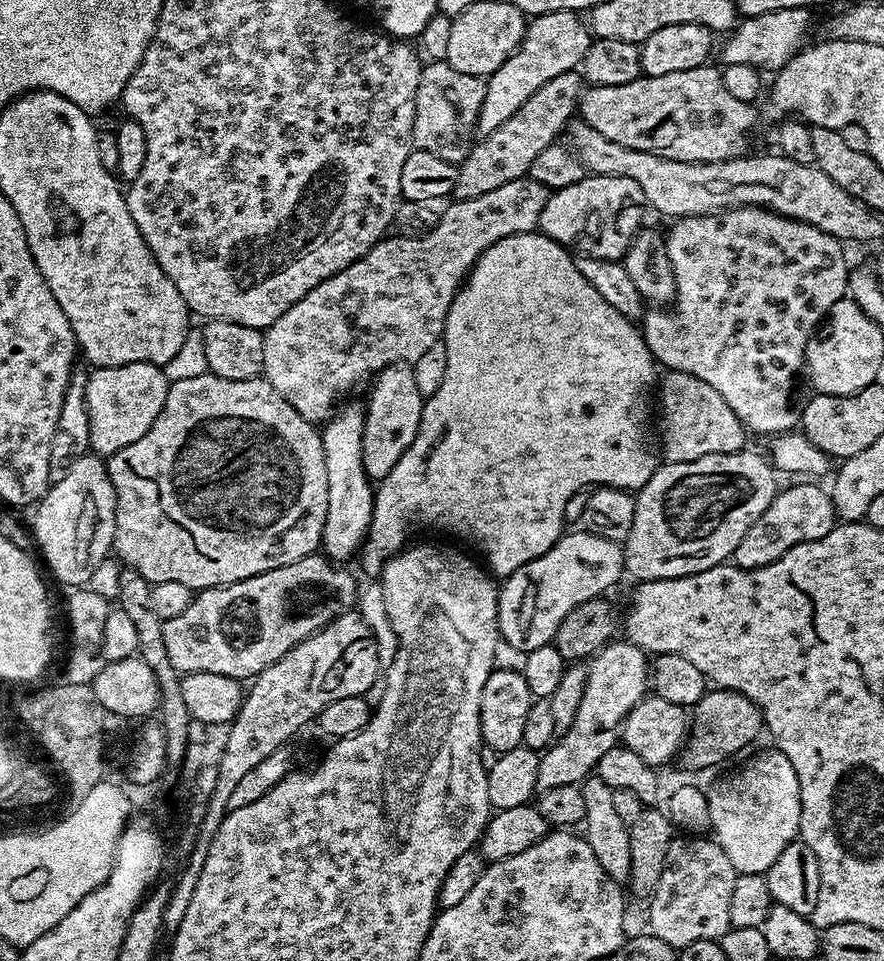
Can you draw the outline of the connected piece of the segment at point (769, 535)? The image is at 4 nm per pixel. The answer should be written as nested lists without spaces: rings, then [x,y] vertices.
[[[792,482],[789,488],[781,487],[776,497],[766,506],[766,510],[746,530],[742,542],[731,556],[731,563],[737,568],[761,568],[770,562],[778,562],[786,550],[798,546],[802,542],[810,542],[830,534],[837,523],[836,508],[832,505],[832,497],[827,491],[819,488],[816,482]]]

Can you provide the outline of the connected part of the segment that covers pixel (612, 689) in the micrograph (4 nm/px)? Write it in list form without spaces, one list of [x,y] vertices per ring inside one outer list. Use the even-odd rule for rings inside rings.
[[[609,642],[596,653],[595,656],[591,657],[590,663],[588,664],[588,677],[586,678],[586,691],[582,694],[582,703],[578,705],[578,714],[574,714],[574,722],[570,726],[570,730],[566,730],[555,742],[548,745],[547,748],[543,749],[540,761],[538,762],[538,782],[536,783],[537,793],[545,792],[546,790],[555,790],[558,786],[570,786],[571,784],[580,784],[585,781],[588,777],[593,775],[598,758],[602,758],[602,754],[606,754],[606,750],[617,747],[618,744],[618,733],[622,725],[624,725],[624,719],[626,714],[630,714],[630,710],[634,710],[634,706],[638,706],[638,702],[643,700],[645,696],[649,695],[650,692],[650,660],[649,657],[642,651],[638,646],[629,644],[627,642]]]

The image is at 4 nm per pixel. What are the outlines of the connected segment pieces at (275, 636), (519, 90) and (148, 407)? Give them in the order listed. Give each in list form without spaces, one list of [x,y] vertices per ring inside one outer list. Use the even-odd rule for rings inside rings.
[[[313,554],[242,582],[224,584],[221,588],[199,589],[182,614],[164,621],[164,641],[170,662],[181,674],[222,674],[241,682],[255,678],[259,672],[266,670],[266,666],[278,662],[282,654],[298,646],[298,642],[310,638],[357,603],[358,583],[344,568],[347,567],[323,555]]]
[[[559,12],[558,14],[542,14],[531,17],[527,21],[524,37],[519,48],[494,74],[487,77],[486,94],[482,98],[482,110],[476,119],[476,132],[480,136],[489,136],[538,90],[538,86],[546,86],[550,78],[558,78],[558,74],[566,74],[579,69],[586,50],[592,45],[594,37],[585,21],[575,12]]]
[[[150,362],[92,368],[86,382],[86,410],[90,414],[89,449],[95,455],[107,458],[130,446],[130,442],[138,442],[138,438],[154,426],[154,418],[162,414],[169,383],[163,367]]]

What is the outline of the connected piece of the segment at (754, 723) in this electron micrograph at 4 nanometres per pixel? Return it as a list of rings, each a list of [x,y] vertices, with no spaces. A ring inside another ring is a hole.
[[[713,687],[705,691],[704,696],[690,709],[690,731],[684,747],[678,753],[678,764],[688,772],[696,772],[699,768],[712,768],[723,760],[739,754],[748,748],[760,732],[765,731],[764,719],[754,702],[746,698],[746,694],[738,694],[729,688]]]

